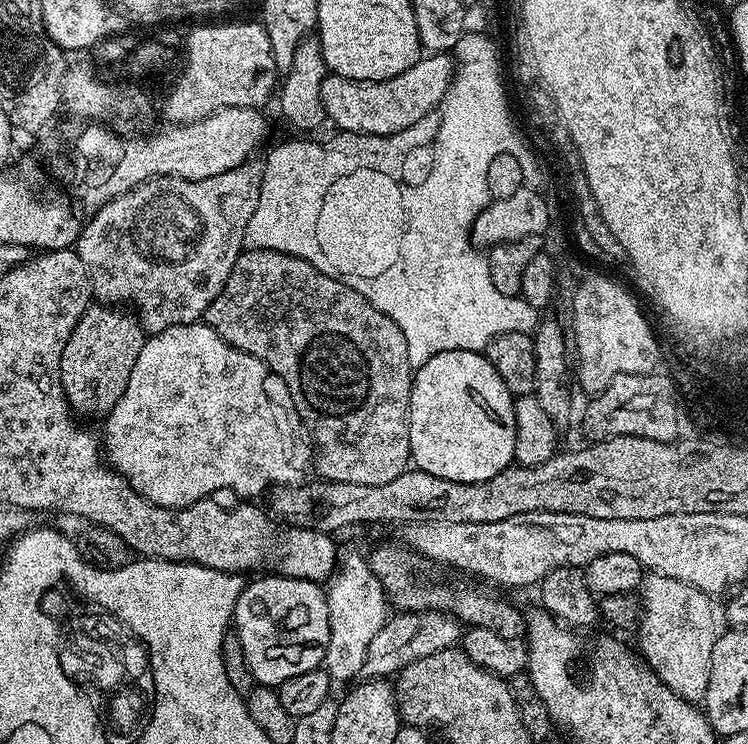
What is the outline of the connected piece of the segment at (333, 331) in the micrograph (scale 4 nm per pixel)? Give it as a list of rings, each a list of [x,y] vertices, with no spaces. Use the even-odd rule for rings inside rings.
[[[248,248],[241,251],[240,257],[234,262],[234,270],[230,270],[230,278],[226,278],[226,286],[214,298],[212,305],[204,311],[203,323],[211,324],[212,329],[233,348],[248,352],[254,358],[264,361],[265,365],[273,373],[276,372],[284,379],[288,392],[292,395],[292,404],[308,416],[316,412],[312,420],[312,440],[316,443],[316,452],[320,457],[316,460],[316,468],[321,477],[334,482],[346,482],[358,486],[386,486],[386,482],[394,482],[409,467],[412,451],[410,450],[410,430],[408,429],[408,407],[410,406],[410,394],[412,393],[412,377],[414,369],[410,358],[406,354],[406,338],[402,338],[402,330],[382,310],[378,310],[369,300],[362,298],[358,290],[350,290],[342,282],[330,278],[319,272],[310,262],[306,262],[297,256],[282,254],[274,250],[258,250]]]

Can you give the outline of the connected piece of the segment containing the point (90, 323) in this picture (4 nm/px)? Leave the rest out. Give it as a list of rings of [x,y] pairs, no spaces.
[[[93,303],[82,314],[82,318],[74,326],[70,338],[66,342],[66,350],[62,350],[60,363],[60,381],[68,399],[68,407],[73,413],[84,416],[107,417],[110,410],[122,398],[122,390],[126,390],[126,382],[130,382],[130,370],[134,370],[134,362],[138,362],[138,354],[142,354],[142,346],[146,339],[144,327],[131,311],[121,310],[116,306],[105,306]]]

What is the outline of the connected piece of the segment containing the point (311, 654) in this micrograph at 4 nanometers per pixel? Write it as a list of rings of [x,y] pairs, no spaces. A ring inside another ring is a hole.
[[[260,574],[257,580],[248,580],[236,603],[234,630],[242,642],[242,654],[250,674],[260,686],[278,686],[294,674],[306,674],[324,663],[326,646],[330,642],[330,614],[325,589],[314,580],[299,580],[279,574]]]

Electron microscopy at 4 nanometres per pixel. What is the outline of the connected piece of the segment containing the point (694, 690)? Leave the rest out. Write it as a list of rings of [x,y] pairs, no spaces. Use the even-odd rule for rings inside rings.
[[[649,575],[642,584],[642,615],[638,625],[640,632],[639,655],[643,663],[651,668],[652,673],[661,680],[674,694],[699,705],[706,694],[706,686],[710,682],[710,658],[714,654],[714,642],[718,635],[716,628],[716,612],[712,609],[713,597],[709,593],[698,590],[686,582],[678,582],[669,576]]]

